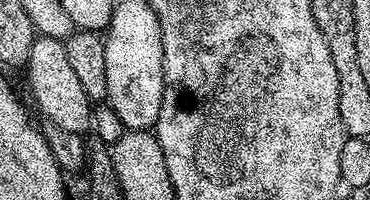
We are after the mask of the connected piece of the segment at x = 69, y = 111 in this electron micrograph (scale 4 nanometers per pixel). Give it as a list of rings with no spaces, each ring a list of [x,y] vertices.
[[[38,35],[31,46],[31,58],[27,65],[29,88],[37,108],[48,123],[59,126],[59,130],[88,133],[91,128],[91,101],[83,91],[83,85],[71,67],[64,43],[55,38]]]

